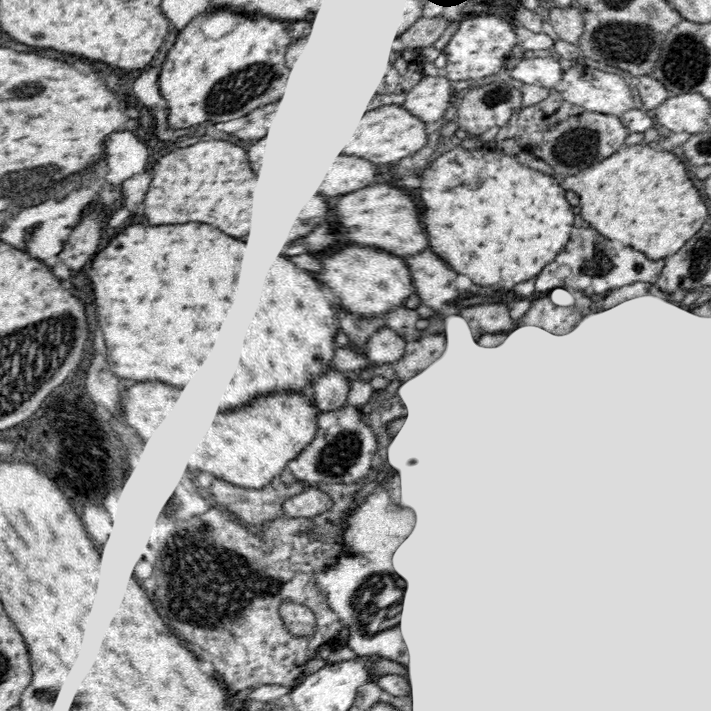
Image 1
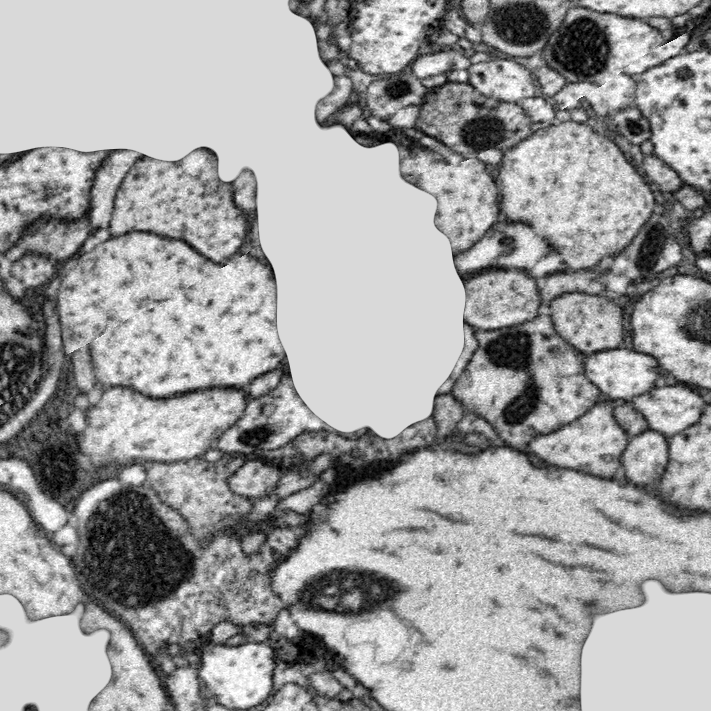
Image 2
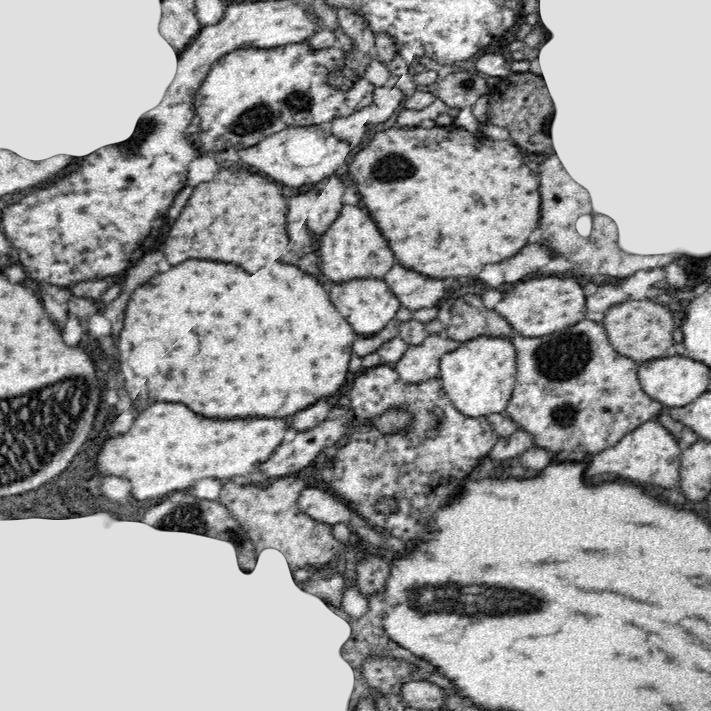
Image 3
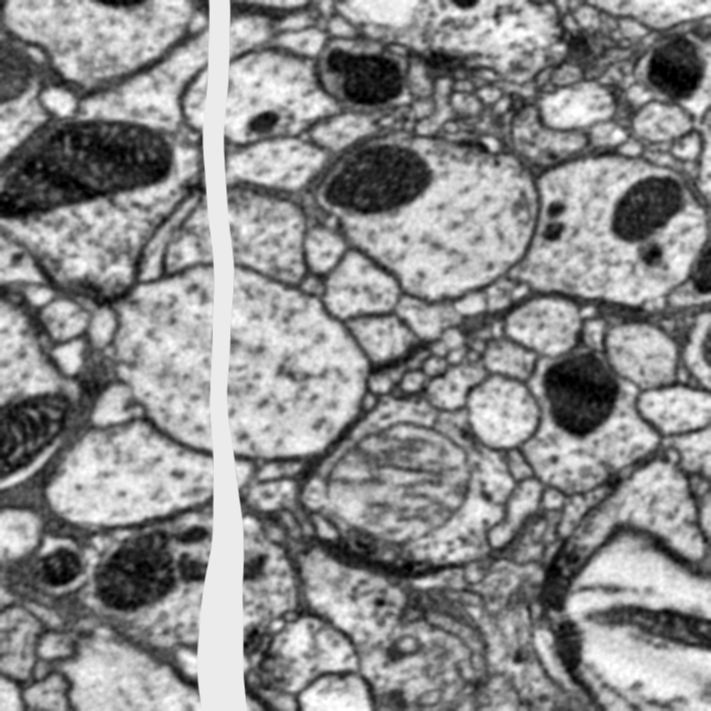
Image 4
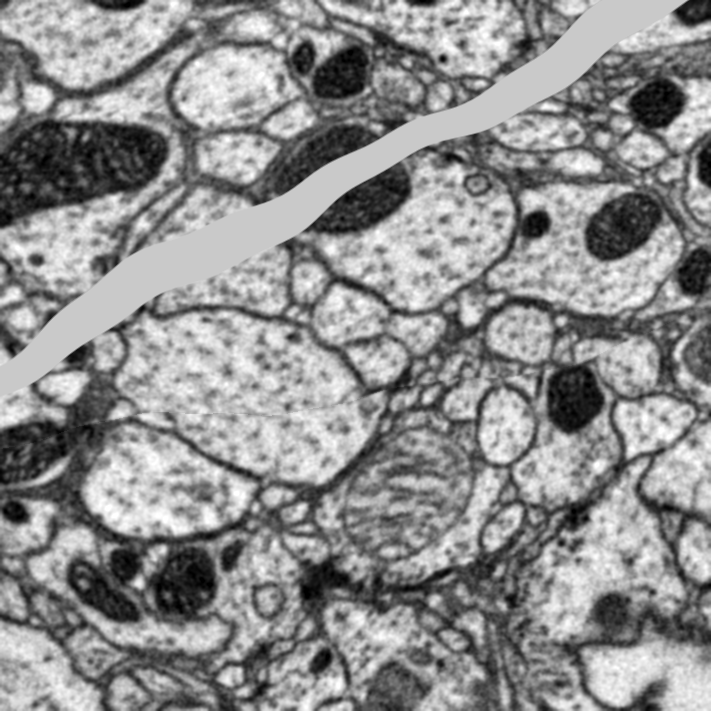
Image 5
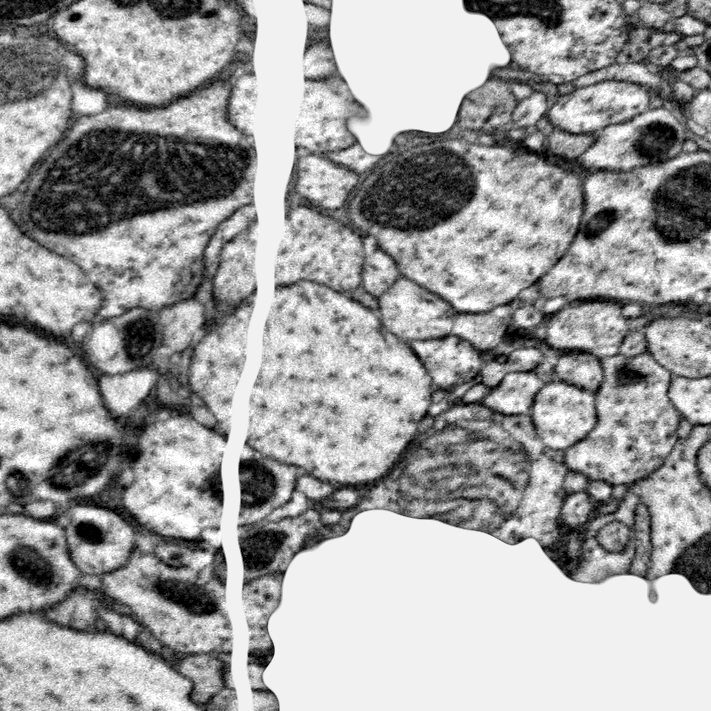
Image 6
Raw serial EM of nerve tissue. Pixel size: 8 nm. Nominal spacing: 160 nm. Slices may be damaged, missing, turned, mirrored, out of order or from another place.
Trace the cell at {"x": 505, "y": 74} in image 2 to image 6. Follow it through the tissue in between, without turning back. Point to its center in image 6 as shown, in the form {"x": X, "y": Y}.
{"x": 584, "y": 110}

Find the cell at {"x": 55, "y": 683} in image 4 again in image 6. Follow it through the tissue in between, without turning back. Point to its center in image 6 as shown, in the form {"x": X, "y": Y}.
{"x": 206, "y": 672}

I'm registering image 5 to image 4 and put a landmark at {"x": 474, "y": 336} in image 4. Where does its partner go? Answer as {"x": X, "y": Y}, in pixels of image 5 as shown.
{"x": 460, "y": 337}

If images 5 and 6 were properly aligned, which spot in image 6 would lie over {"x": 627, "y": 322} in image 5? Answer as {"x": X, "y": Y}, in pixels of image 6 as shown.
{"x": 710, "y": 299}

